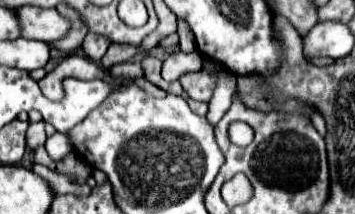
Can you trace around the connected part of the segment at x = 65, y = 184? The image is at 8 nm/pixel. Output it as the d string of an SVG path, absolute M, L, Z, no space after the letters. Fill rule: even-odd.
M34 165L32 169L36 175L40 175L48 187L52 187L52 193L54 195L64 195L64 193L72 193L72 195L88 195L90 187L80 187L78 183L74 183L74 179L66 177L66 175L58 175L54 171L50 171L48 167L42 167L42 165Z

